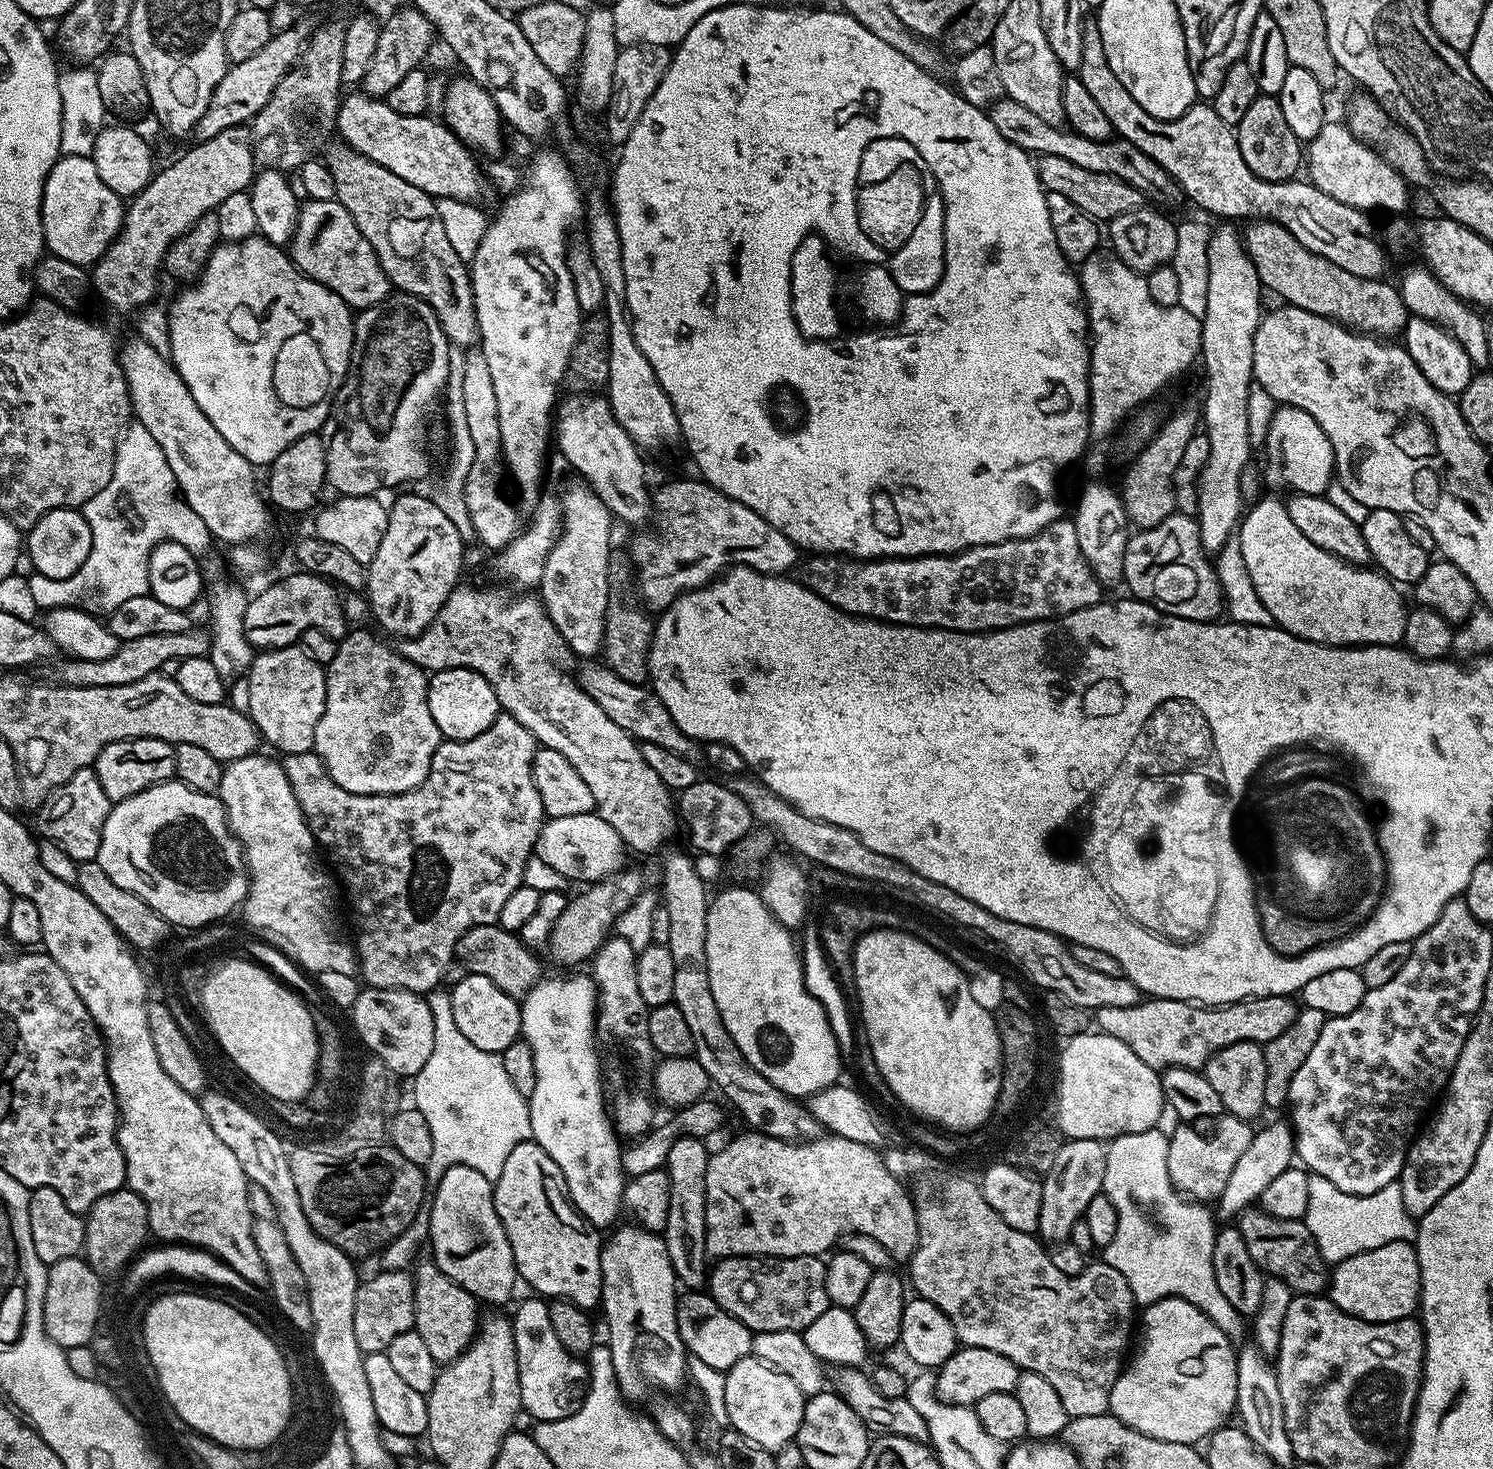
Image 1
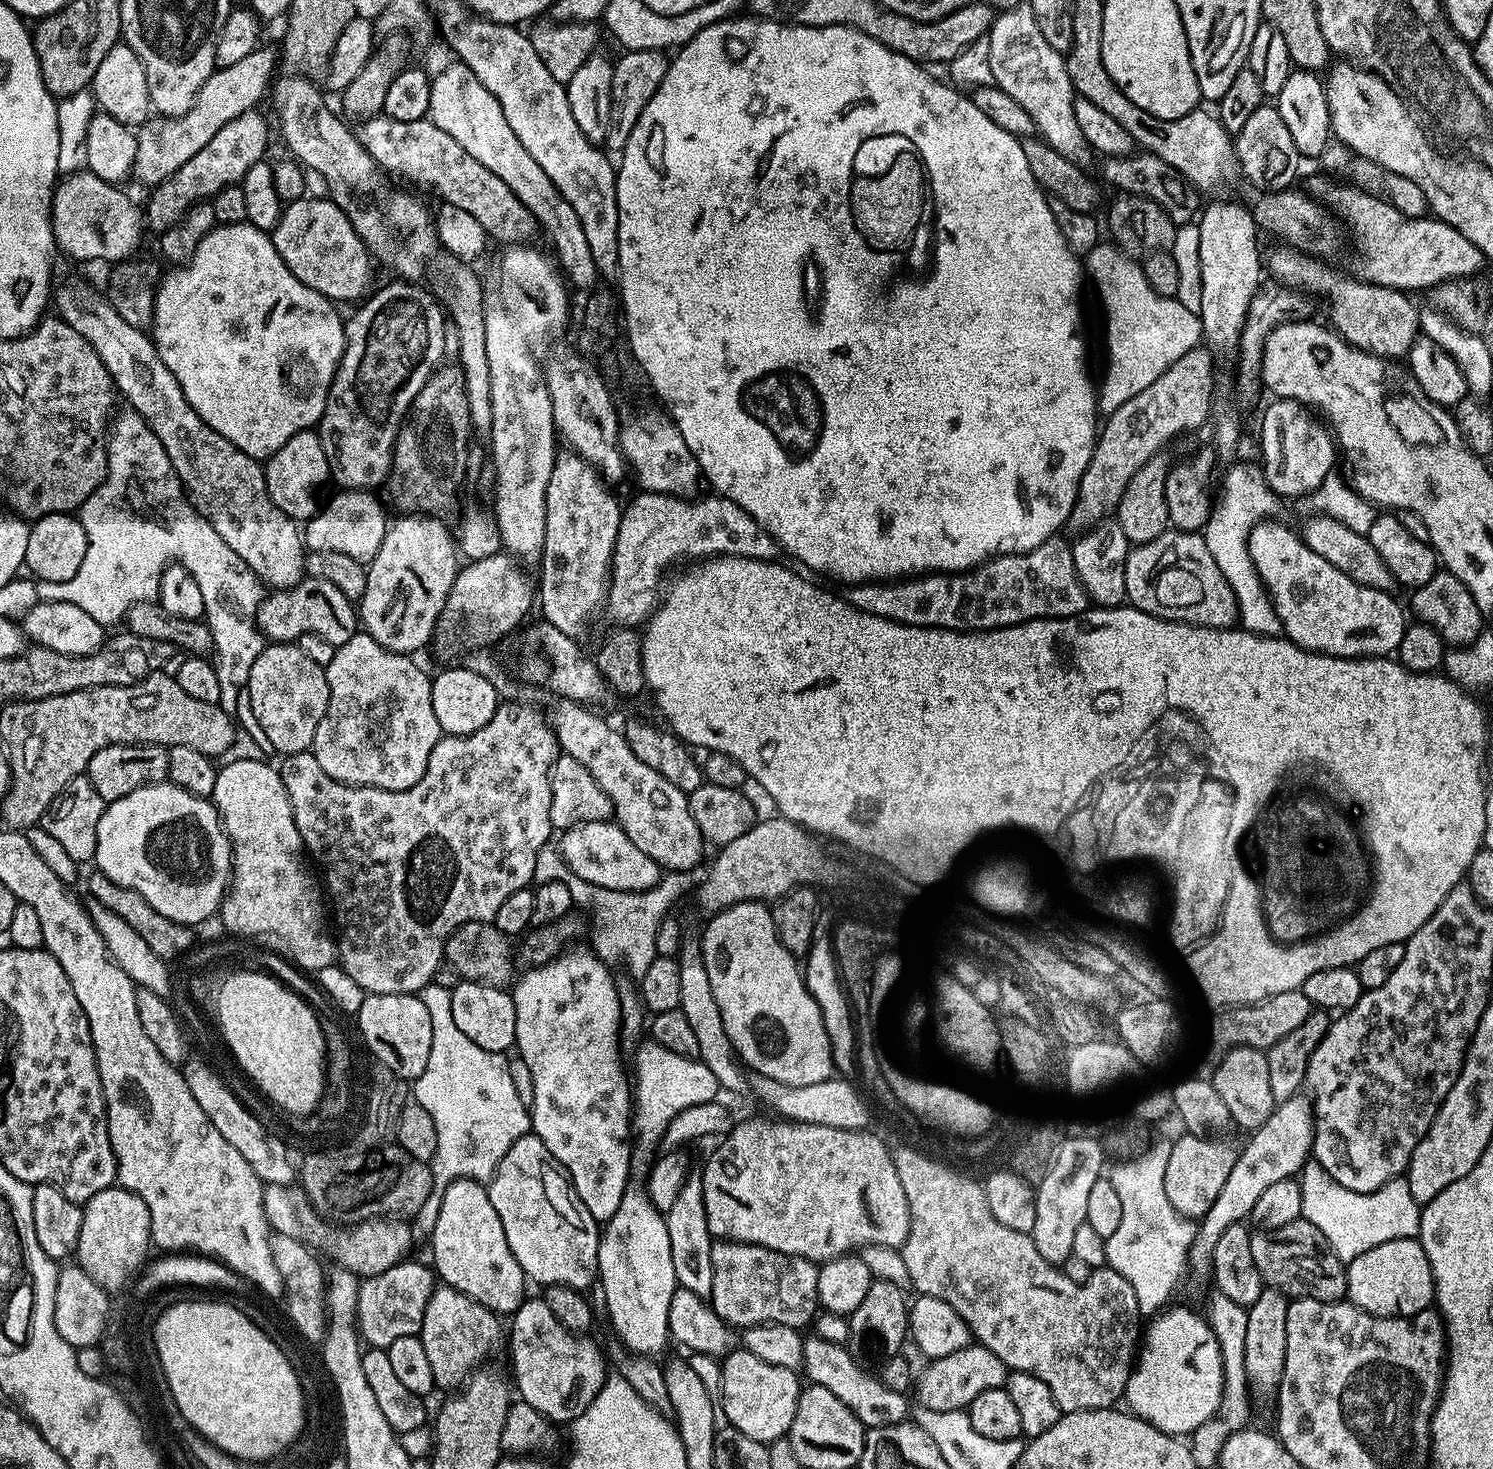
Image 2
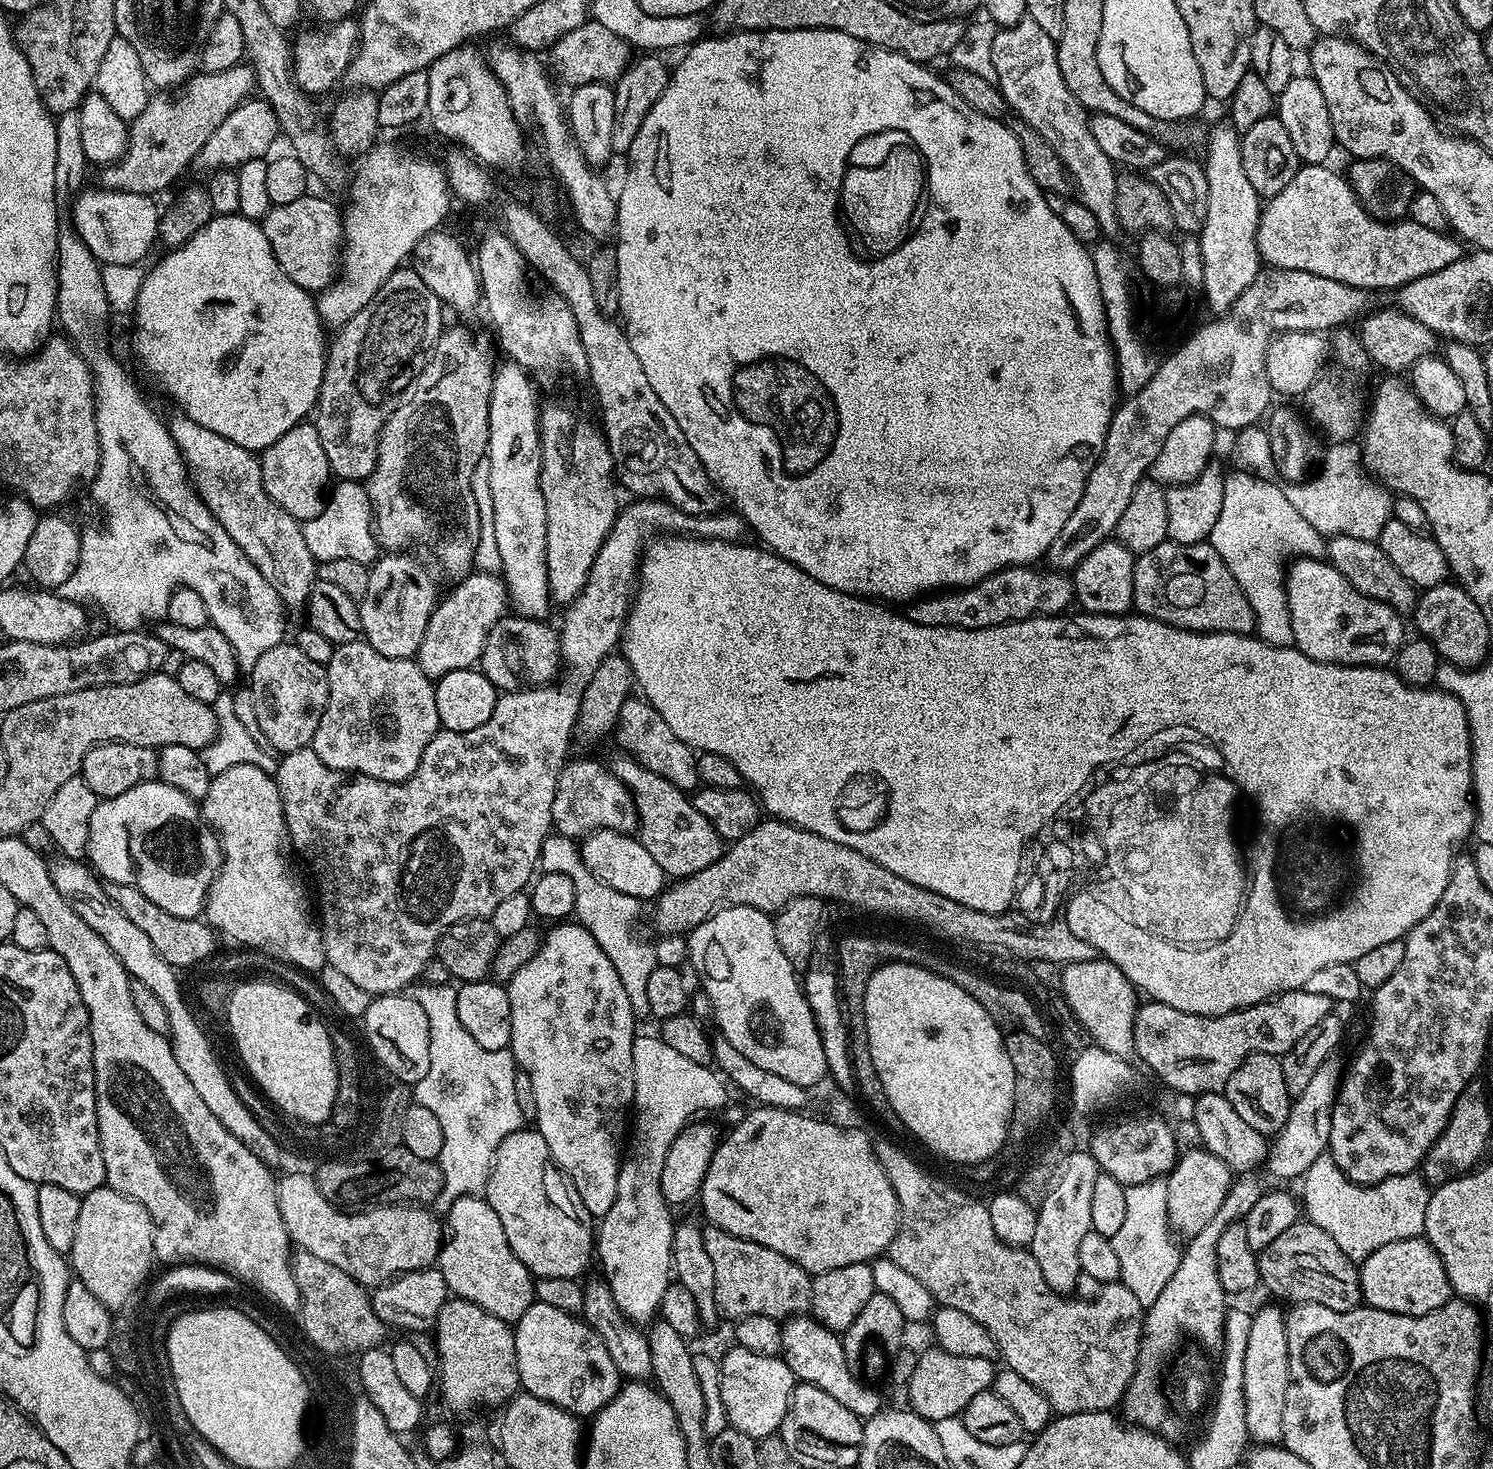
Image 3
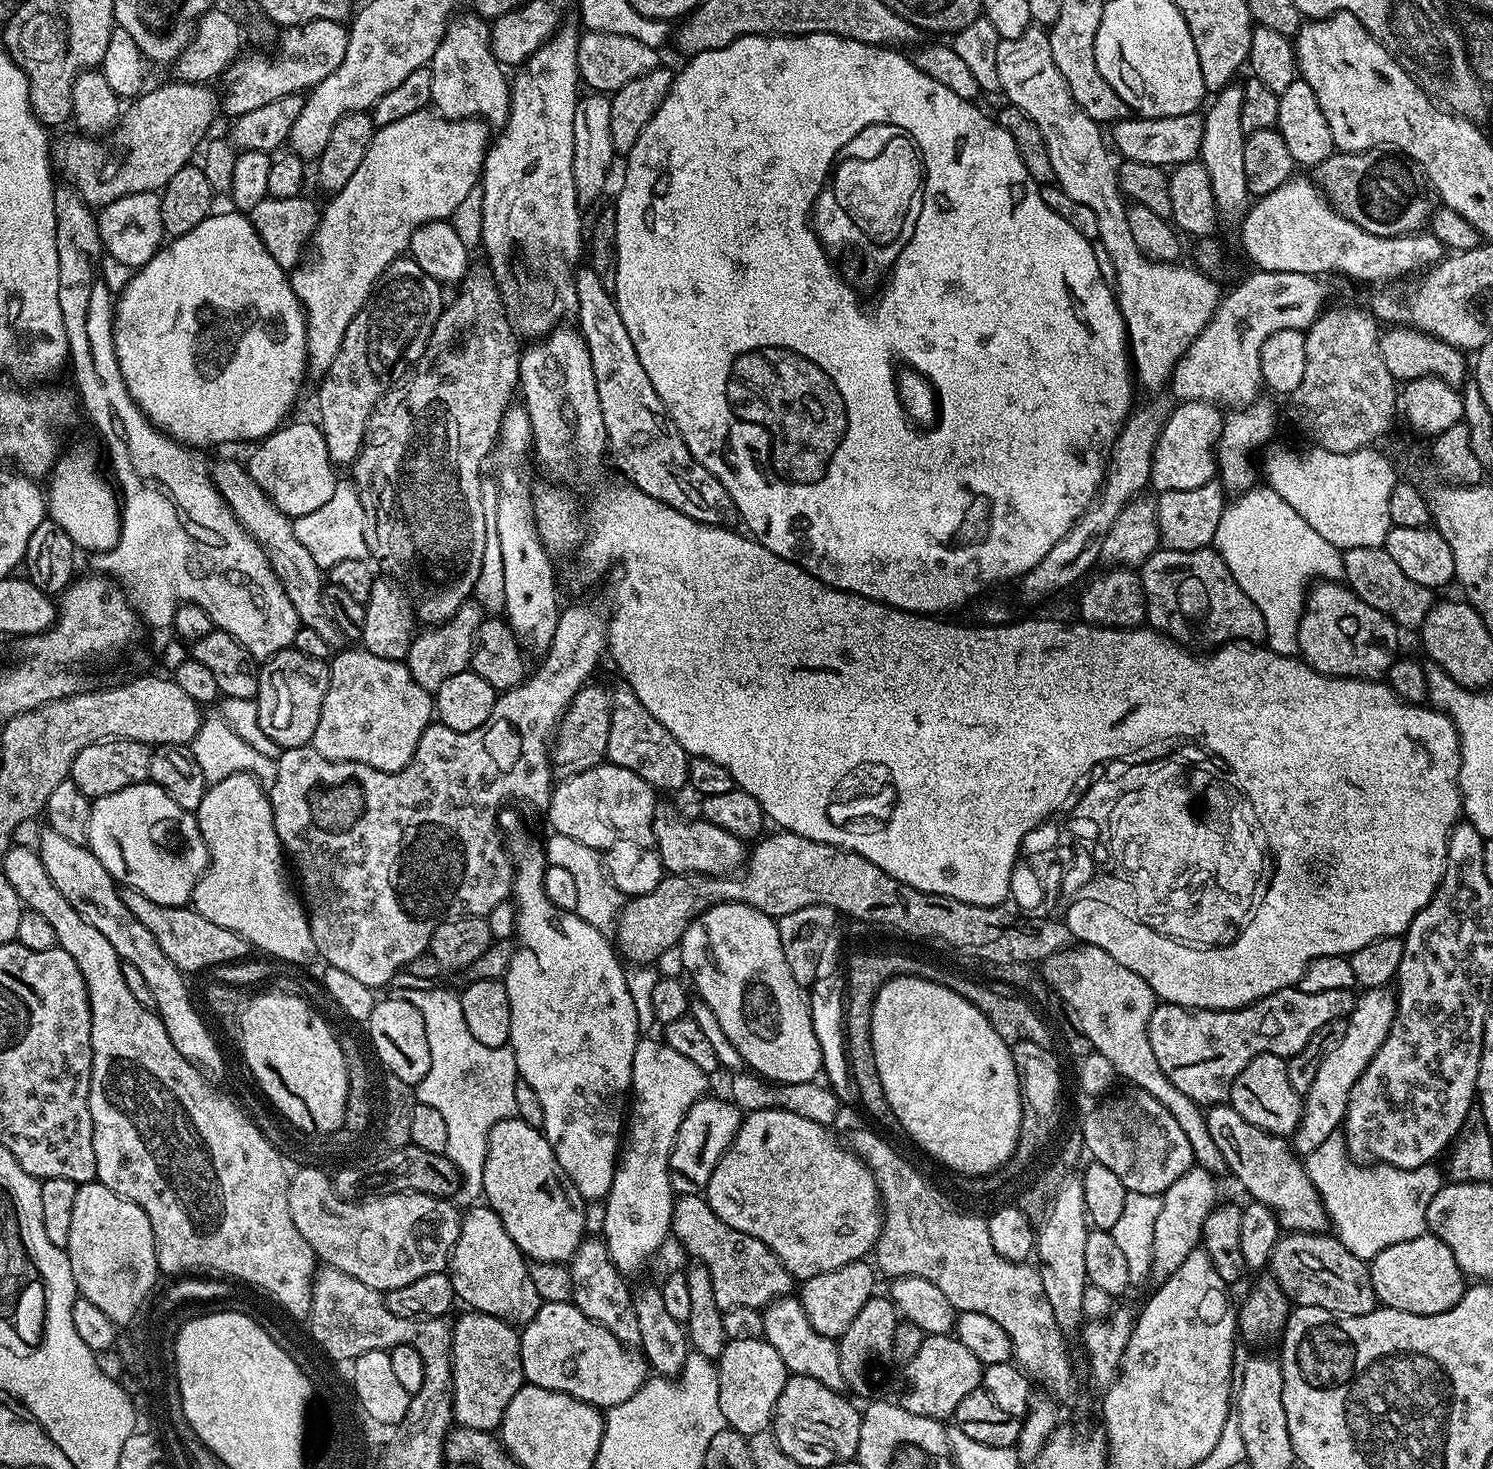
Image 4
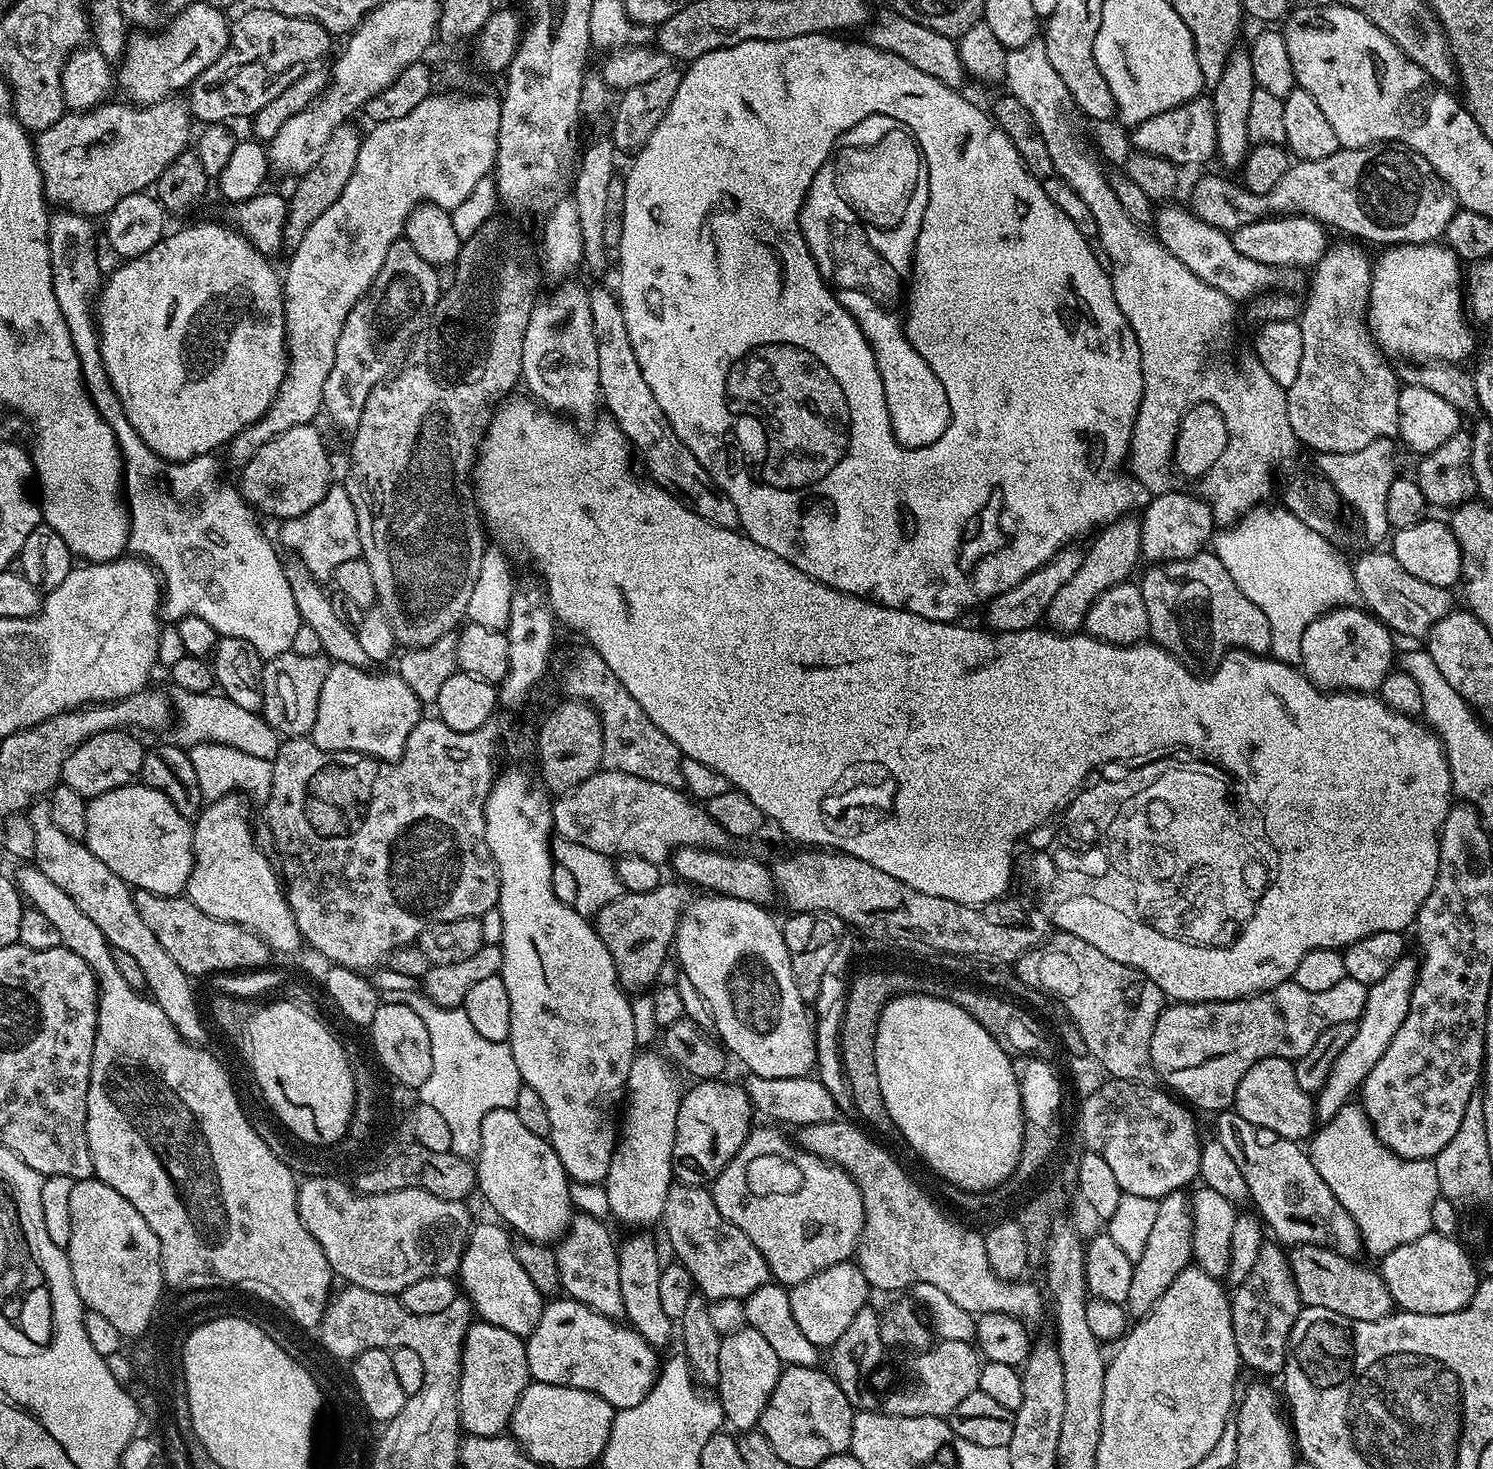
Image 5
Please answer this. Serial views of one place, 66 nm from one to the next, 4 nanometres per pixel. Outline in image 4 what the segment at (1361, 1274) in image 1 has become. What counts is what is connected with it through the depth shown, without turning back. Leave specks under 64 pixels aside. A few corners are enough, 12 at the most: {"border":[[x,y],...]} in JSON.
{"border":[[1410,1238],[1370,1261],[1385,1308],[1442,1314],[1466,1277],[1447,1240]]}

